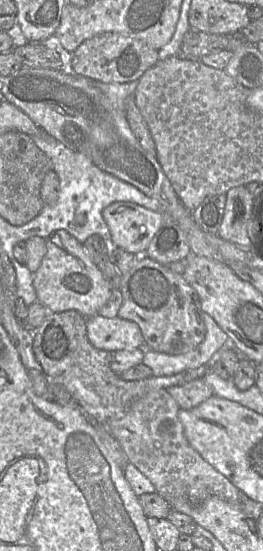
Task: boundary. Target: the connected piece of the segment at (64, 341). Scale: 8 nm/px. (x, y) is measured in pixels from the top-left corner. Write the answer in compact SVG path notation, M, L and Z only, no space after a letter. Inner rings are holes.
M75 310L48 312L41 325L33 333L33 352L46 378L62 385L77 402L83 412L100 424L106 424L126 415L132 404L145 394L171 386L183 385L196 378L203 378L214 363L220 362L215 353L206 365L184 370L170 376L150 376L126 381L111 370L113 353L95 348L86 332L86 317Z

